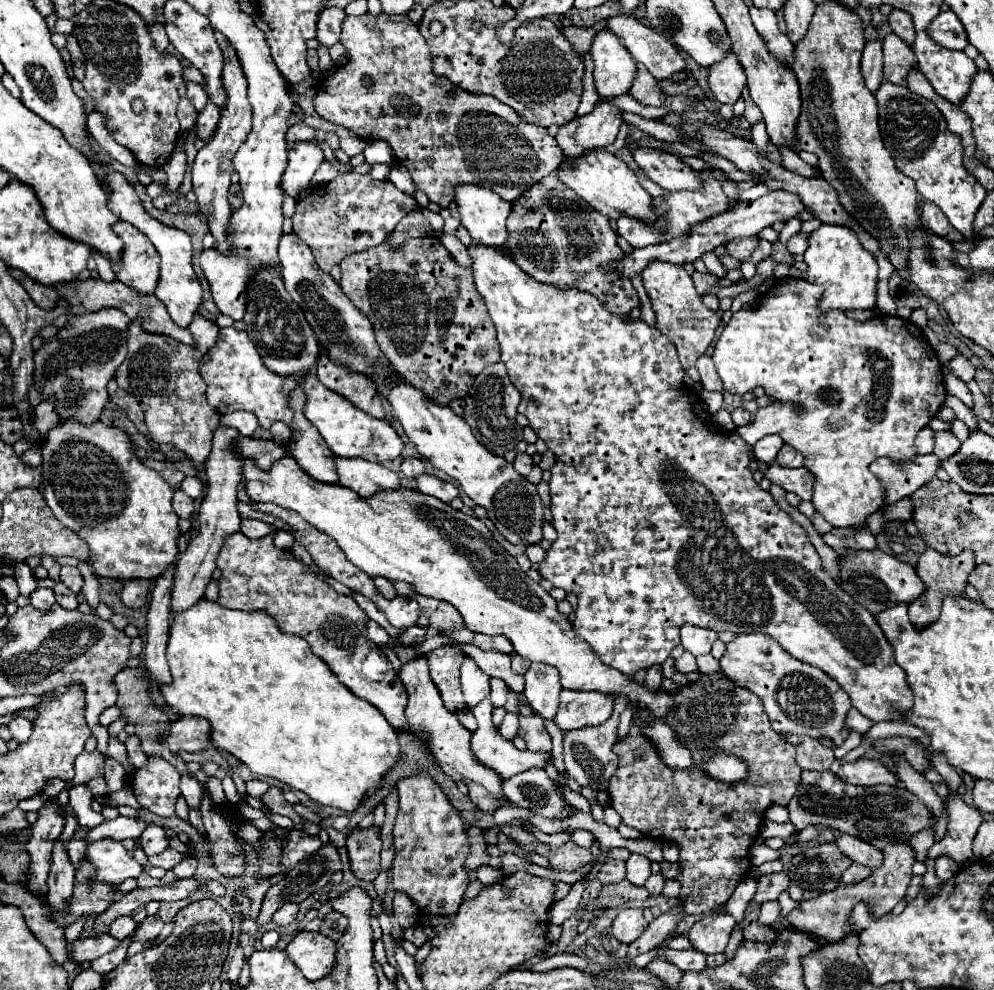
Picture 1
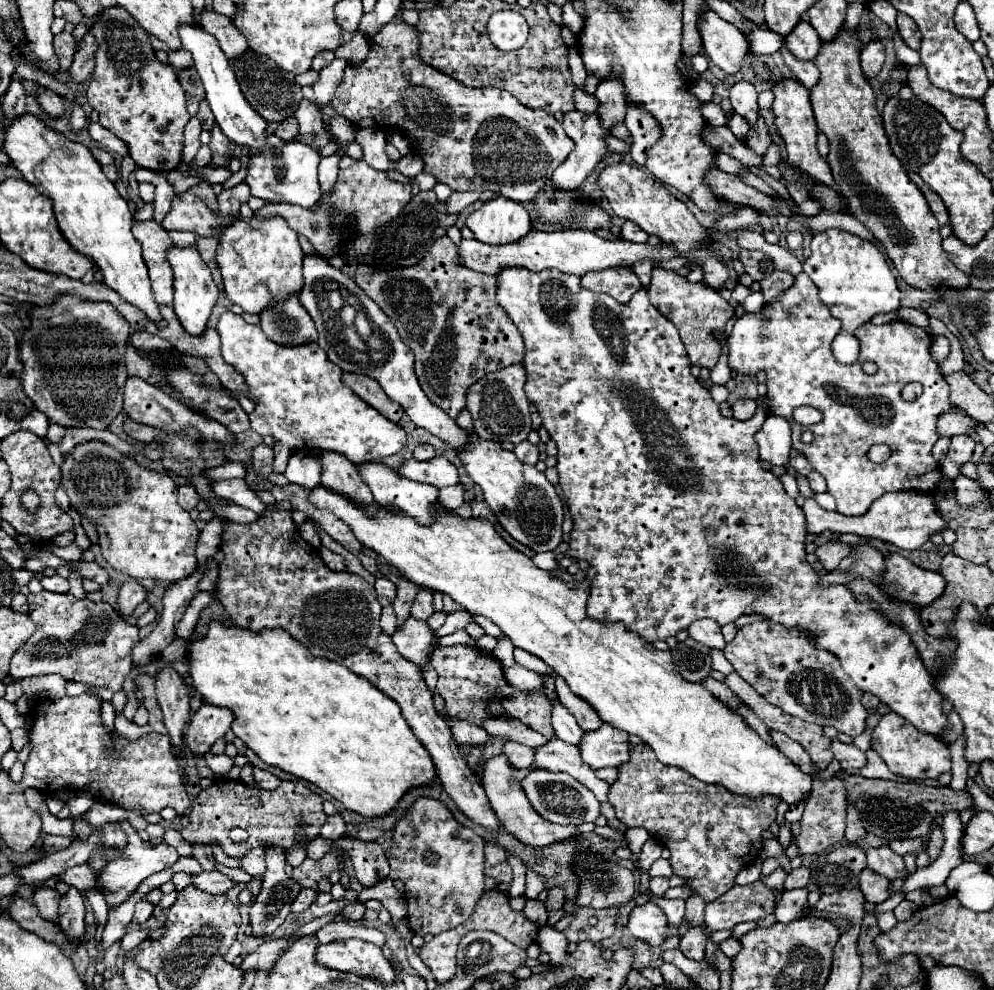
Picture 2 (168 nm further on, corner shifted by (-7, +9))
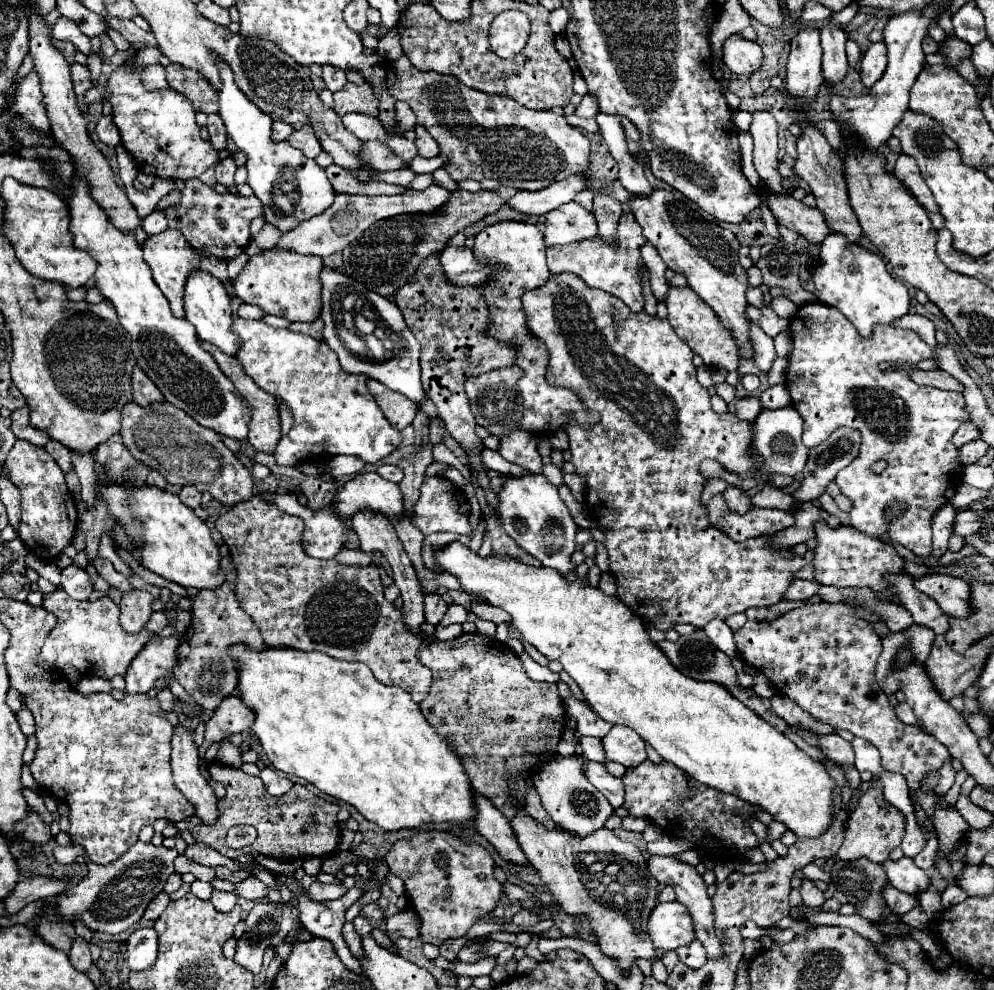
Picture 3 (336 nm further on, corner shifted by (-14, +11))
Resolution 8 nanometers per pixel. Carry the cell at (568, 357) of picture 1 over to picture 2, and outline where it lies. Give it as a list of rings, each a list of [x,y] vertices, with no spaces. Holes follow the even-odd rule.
[[[513,266],[513,268],[503,268],[497,274],[497,302],[513,320],[513,324],[517,326],[517,330],[525,340],[525,358],[523,358],[523,366],[527,370],[525,392],[529,402],[537,408],[549,436],[557,442],[557,448],[559,448],[557,452],[559,484],[569,502],[569,514],[573,518],[573,530],[569,534],[569,548],[565,556],[575,562],[587,562],[591,568],[597,570],[597,576],[593,580],[593,588],[587,600],[587,618],[597,620],[601,624],[623,622],[627,630],[637,632],[647,642],[655,642],[655,640],[667,640],[669,636],[675,636],[679,630],[687,630],[689,624],[699,618],[713,618],[723,626],[723,624],[735,622],[743,614],[763,614],[763,618],[771,622],[781,622],[789,630],[799,630],[803,636],[807,636],[813,642],[815,648],[823,648],[835,654],[841,660],[843,670],[851,676],[851,680],[863,692],[875,694],[883,704],[889,706],[891,712],[903,716],[905,720],[915,724],[919,730],[941,738],[941,732],[947,726],[947,718],[941,712],[943,698],[939,698],[939,694],[935,692],[931,674],[923,666],[923,660],[919,658],[909,634],[903,628],[891,624],[877,610],[855,600],[849,588],[821,584],[823,574],[817,572],[815,566],[807,562],[805,514],[795,504],[795,500],[785,492],[779,478],[759,466],[759,450],[757,450],[755,434],[767,418],[767,414],[763,414],[763,410],[767,410],[767,398],[763,396],[757,398],[759,410],[753,414],[753,418],[745,422],[735,418],[725,418],[719,412],[719,406],[713,402],[709,390],[701,386],[699,380],[691,374],[691,362],[683,348],[681,336],[677,334],[677,328],[673,326],[673,322],[667,322],[667,318],[663,318],[659,310],[655,310],[655,306],[649,302],[645,286],[637,294],[633,294],[633,298],[627,304],[621,304],[607,294],[599,294],[583,288],[579,276],[565,274],[559,270],[531,272],[527,268]]]

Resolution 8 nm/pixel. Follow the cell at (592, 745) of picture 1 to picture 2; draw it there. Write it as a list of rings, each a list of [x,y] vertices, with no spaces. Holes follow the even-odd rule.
[[[603,724],[597,730],[585,732],[579,742],[581,758],[593,770],[619,766],[629,758],[629,734]]]

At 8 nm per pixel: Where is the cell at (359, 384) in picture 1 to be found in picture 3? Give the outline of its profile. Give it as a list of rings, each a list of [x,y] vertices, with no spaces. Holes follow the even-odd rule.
[[[368,380],[368,390],[374,396],[374,400],[380,404],[388,422],[396,430],[404,430],[406,426],[412,424],[412,420],[418,412],[418,406],[412,400],[408,400],[404,394],[394,392],[394,390],[390,390],[384,384],[374,382],[374,380]]]

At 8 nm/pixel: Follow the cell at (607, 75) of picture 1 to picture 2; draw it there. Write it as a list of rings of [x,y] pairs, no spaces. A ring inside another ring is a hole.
[[[605,78],[599,82],[595,90],[595,98],[599,100],[599,116],[605,128],[613,128],[617,122],[625,118],[627,98],[625,98],[625,84],[619,78]]]

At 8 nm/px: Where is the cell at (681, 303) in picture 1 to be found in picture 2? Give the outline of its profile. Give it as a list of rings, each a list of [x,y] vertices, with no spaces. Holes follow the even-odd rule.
[[[653,266],[649,282],[649,298],[651,304],[677,326],[691,364],[713,368],[721,354],[721,344],[717,342],[715,332],[723,332],[727,320],[733,316],[733,306],[727,300],[723,300],[711,286],[703,282],[691,284],[685,276],[673,270],[665,270],[661,266]]]

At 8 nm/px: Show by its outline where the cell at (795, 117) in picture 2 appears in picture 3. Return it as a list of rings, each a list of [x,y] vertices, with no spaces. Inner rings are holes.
[[[802,120],[800,128],[804,130],[804,134],[802,134],[802,138],[798,138],[798,158],[796,158],[794,172],[798,174],[798,178],[802,178],[810,186],[810,190],[816,198],[816,208],[826,216],[832,232],[840,232],[850,240],[850,244],[858,244],[862,238],[862,228],[850,206],[848,186],[844,180],[844,164],[814,124]]]

